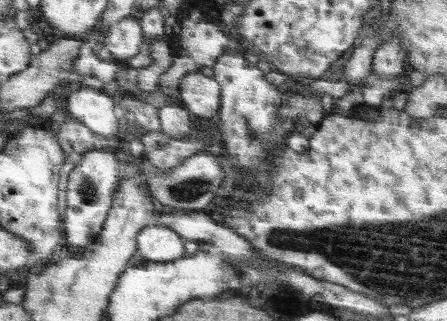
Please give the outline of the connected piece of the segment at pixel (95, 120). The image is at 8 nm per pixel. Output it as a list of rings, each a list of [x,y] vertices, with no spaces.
[[[81,87],[74,90],[67,98],[68,111],[77,120],[101,136],[115,136],[119,134],[119,122],[115,116],[115,100],[107,96],[101,89]]]

